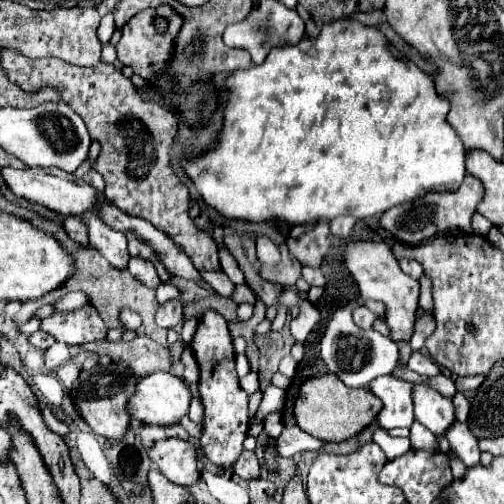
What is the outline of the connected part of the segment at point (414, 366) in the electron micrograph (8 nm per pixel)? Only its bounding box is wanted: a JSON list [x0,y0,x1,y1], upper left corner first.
[406,351,440,377]

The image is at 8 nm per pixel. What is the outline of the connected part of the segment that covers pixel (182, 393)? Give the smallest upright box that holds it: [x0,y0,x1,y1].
[128,371,192,427]

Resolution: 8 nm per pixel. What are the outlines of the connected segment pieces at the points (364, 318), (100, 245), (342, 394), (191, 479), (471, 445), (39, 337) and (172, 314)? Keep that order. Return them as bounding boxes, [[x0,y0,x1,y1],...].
[[354,307,374,329],[84,215,128,269],[294,373,380,441],[148,439,200,487],[448,421,480,469],[30,331,54,349],[156,301,184,329]]

